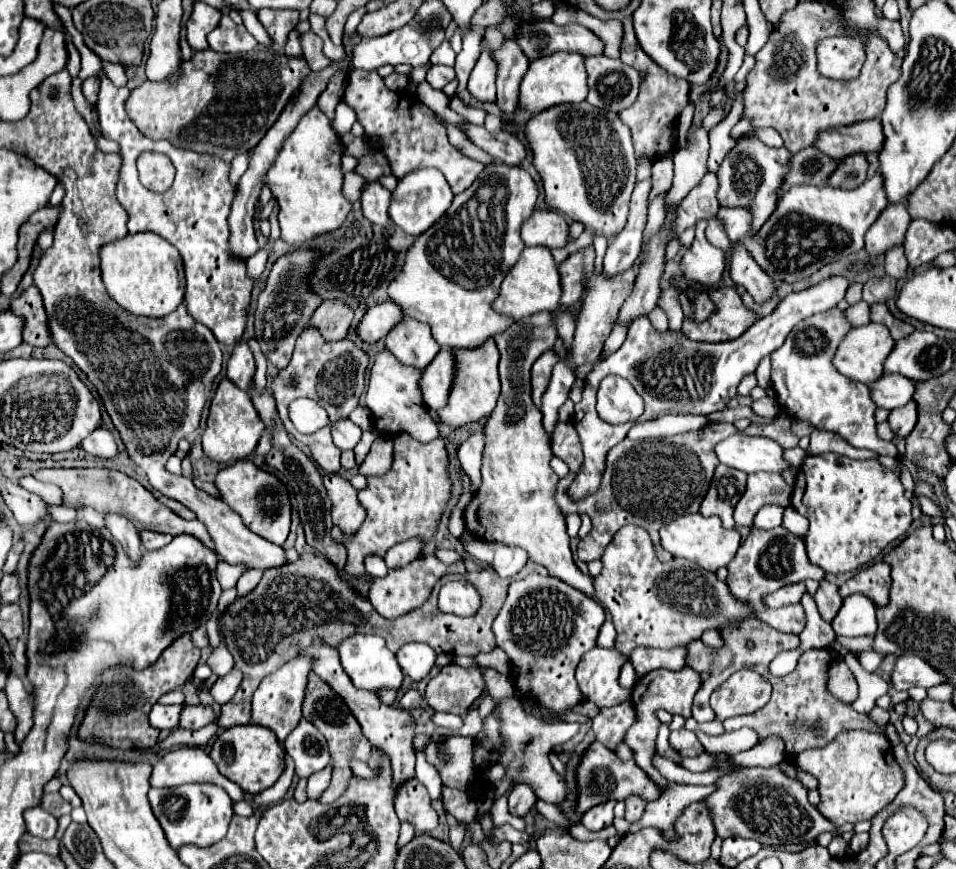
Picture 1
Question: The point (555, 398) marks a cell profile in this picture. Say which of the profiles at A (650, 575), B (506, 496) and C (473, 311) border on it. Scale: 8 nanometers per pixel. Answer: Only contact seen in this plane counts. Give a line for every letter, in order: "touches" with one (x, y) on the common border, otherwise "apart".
A: apart
B: touches (543, 424)
C: apart

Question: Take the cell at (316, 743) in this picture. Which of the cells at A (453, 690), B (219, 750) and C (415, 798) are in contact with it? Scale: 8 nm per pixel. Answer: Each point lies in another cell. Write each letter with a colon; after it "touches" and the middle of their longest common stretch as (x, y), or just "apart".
A: apart
B: touches (283, 748)
C: apart

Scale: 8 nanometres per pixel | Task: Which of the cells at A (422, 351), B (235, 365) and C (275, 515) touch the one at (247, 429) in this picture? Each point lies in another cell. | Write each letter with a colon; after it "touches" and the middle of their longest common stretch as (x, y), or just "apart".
A: apart
B: touches (235, 384)
C: touches (236, 460)

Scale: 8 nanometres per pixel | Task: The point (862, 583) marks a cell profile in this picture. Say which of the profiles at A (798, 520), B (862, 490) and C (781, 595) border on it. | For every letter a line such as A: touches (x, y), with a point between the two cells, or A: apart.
A: apart
B: touches (861, 568)
C: apart

